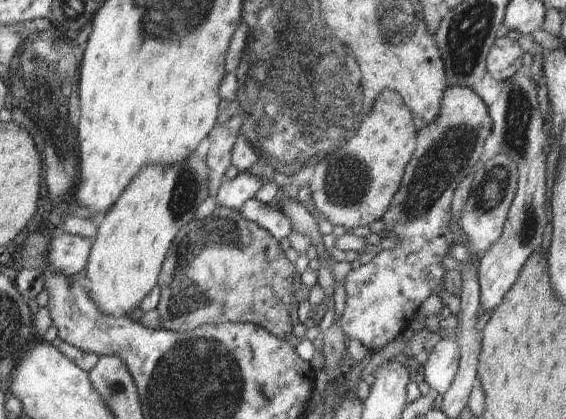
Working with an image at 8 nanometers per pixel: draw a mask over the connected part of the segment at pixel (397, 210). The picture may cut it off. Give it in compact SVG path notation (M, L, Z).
M449 86L445 89L444 94L442 95L441 100L442 109L440 114L435 118L435 121L426 124L422 130L419 130L416 134L416 148L407 163L404 174L402 175L402 180L400 183L399 189L396 191L396 194L393 196L390 208L384 213L382 217L385 221L385 229L391 231L391 236L397 236L401 240L401 244L391 250L382 251L376 255L371 262L368 264L359 266L355 270L351 270L347 277L344 279L345 291L346 291L346 302L343 315L340 319L340 326L343 328L347 338L354 340L359 340L365 347L371 352L381 351L388 343L391 343L397 336L401 335L403 331L408 329L411 322L415 319L416 315L419 313L418 309L421 303L427 299L430 295L436 294L437 291L441 291L444 288L443 277L446 273L446 270L443 269L441 265L441 260L445 255L450 253L451 247L455 243L453 238L453 232L449 227L450 219L450 207L452 204L452 195L456 190L456 187L465 179L465 176L471 172L475 171L476 164L480 161L481 153L483 153L483 145L485 140L488 139L489 135L492 133L492 121L488 112L488 107L486 103L477 95L476 91L473 91L470 87L467 86Z

